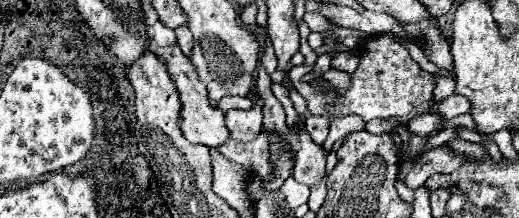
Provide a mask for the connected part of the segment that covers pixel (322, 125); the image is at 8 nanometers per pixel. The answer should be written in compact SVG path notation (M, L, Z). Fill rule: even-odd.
M308 116L306 118L306 130L316 144L322 144L326 140L328 126L330 126L330 120L326 116Z

